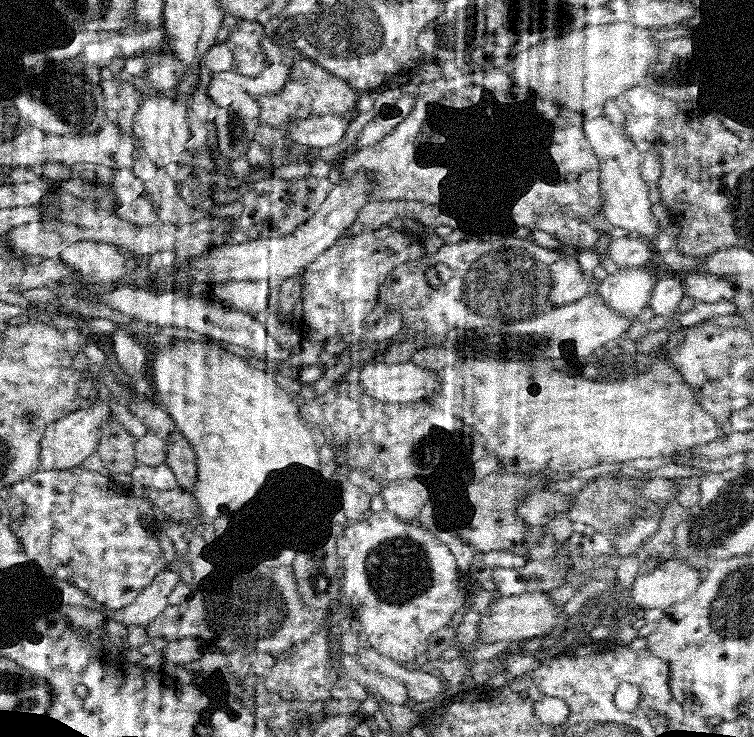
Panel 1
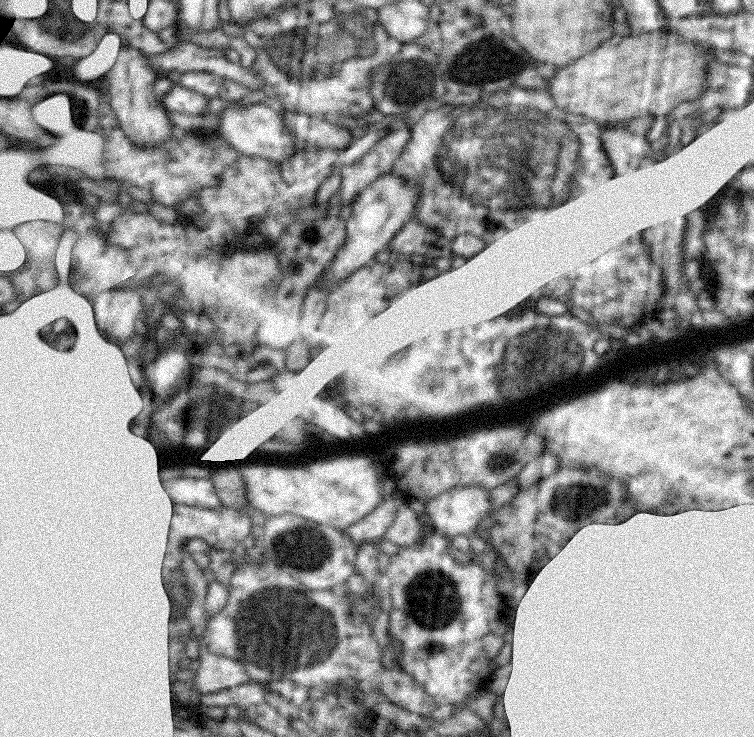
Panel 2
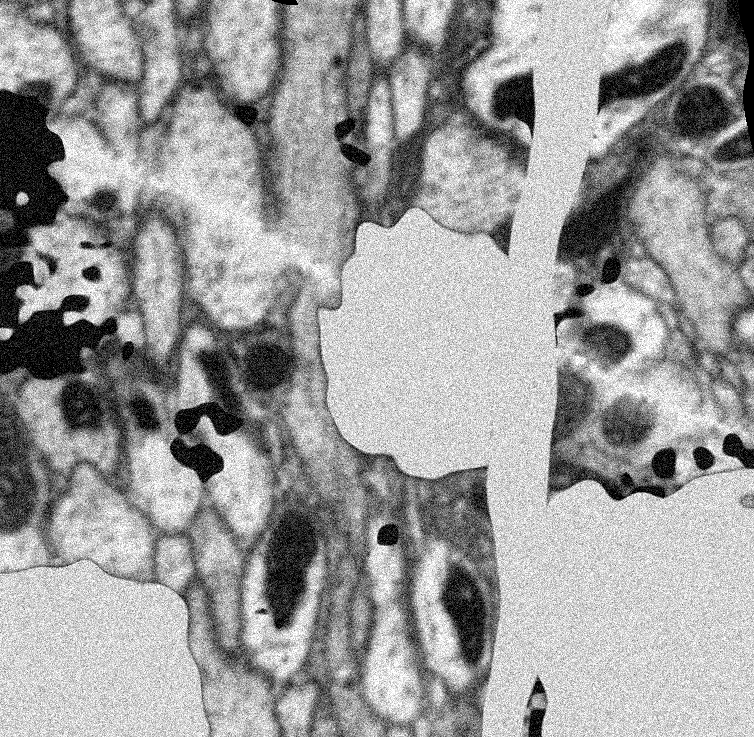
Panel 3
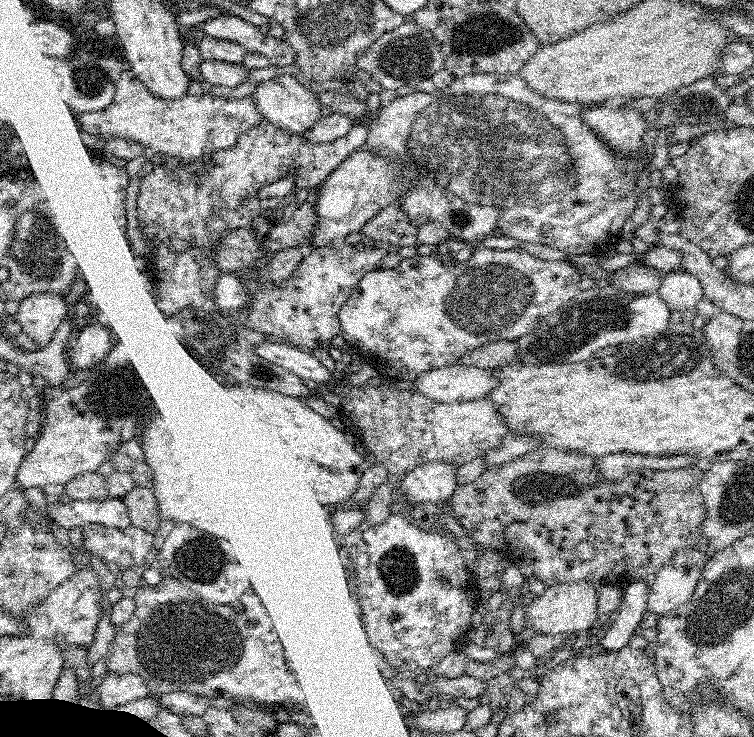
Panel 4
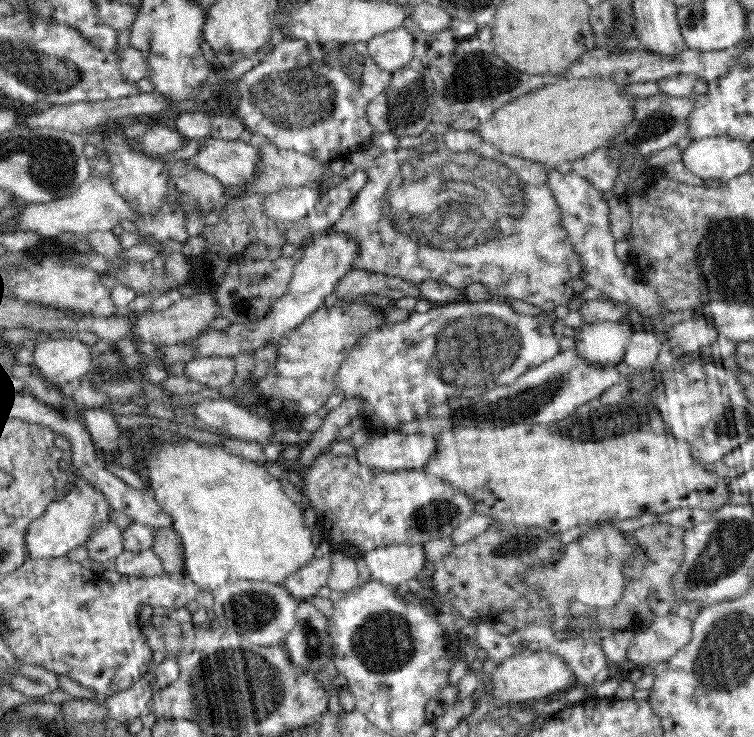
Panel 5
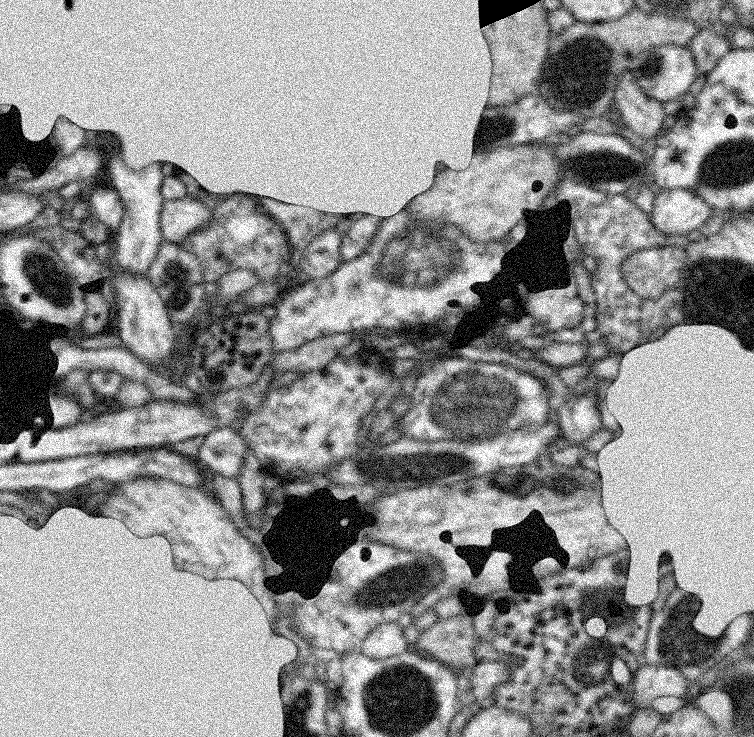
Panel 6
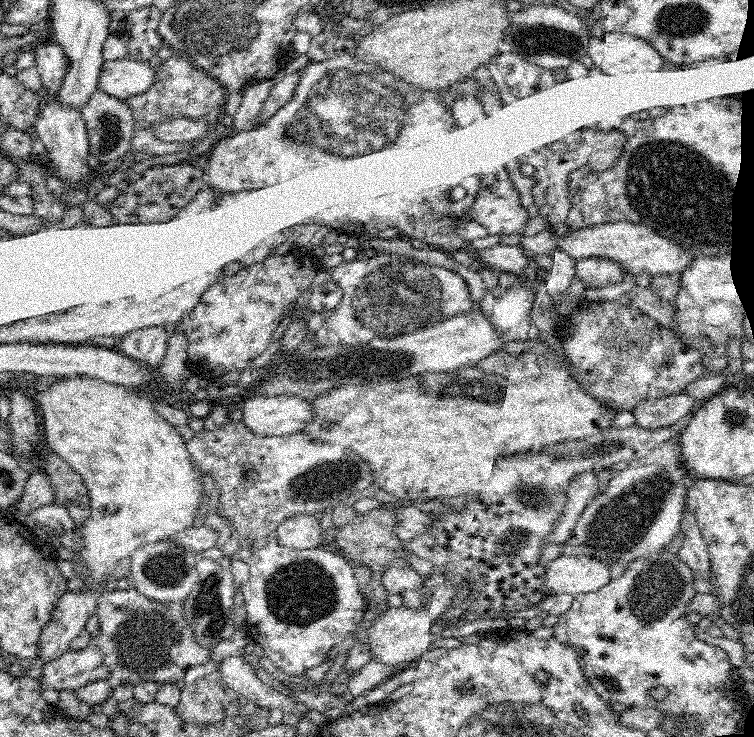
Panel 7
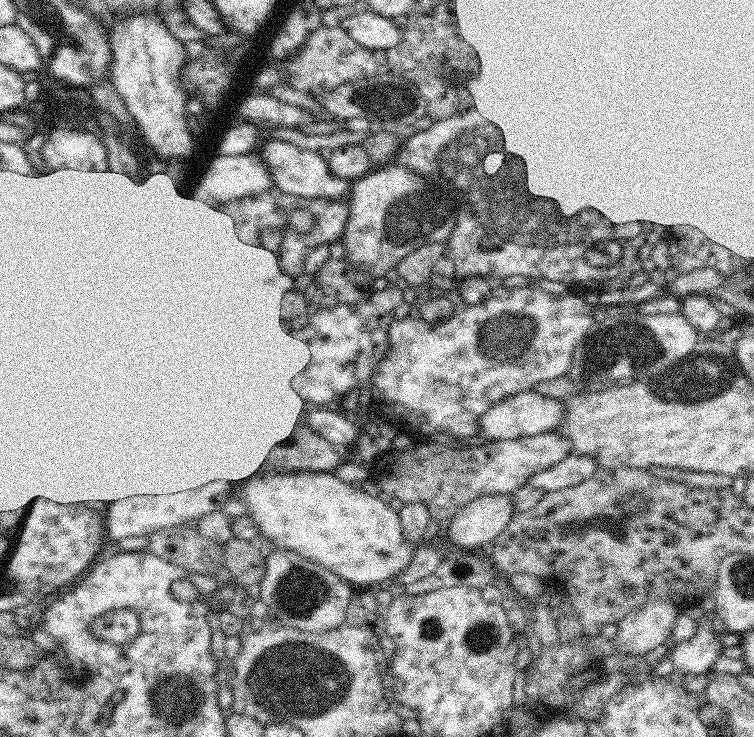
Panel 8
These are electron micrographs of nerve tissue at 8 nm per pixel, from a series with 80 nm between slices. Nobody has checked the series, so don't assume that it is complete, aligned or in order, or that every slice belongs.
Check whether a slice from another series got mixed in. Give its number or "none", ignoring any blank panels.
3

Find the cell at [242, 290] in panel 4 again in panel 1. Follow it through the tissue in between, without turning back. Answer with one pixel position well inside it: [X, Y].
[248, 296]

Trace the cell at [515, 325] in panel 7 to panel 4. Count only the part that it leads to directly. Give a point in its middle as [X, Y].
[638, 280]

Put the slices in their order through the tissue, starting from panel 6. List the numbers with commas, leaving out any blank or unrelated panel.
6, 7, 1, 5, 2, 4, 8

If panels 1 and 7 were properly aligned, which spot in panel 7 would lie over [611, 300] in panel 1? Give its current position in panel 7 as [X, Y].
[500, 310]

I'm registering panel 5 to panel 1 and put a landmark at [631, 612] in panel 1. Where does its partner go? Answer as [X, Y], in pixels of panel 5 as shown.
[619, 670]

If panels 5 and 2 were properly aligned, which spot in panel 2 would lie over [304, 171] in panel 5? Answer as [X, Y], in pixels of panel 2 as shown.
[311, 137]

